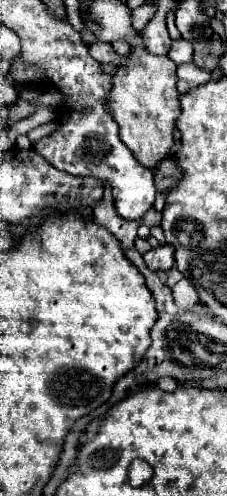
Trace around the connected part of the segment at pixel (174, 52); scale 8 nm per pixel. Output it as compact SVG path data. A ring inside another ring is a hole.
M176 39L170 43L170 49L168 49L168 57L176 63L176 65L182 65L182 63L190 63L192 61L192 43L186 41L186 39Z

